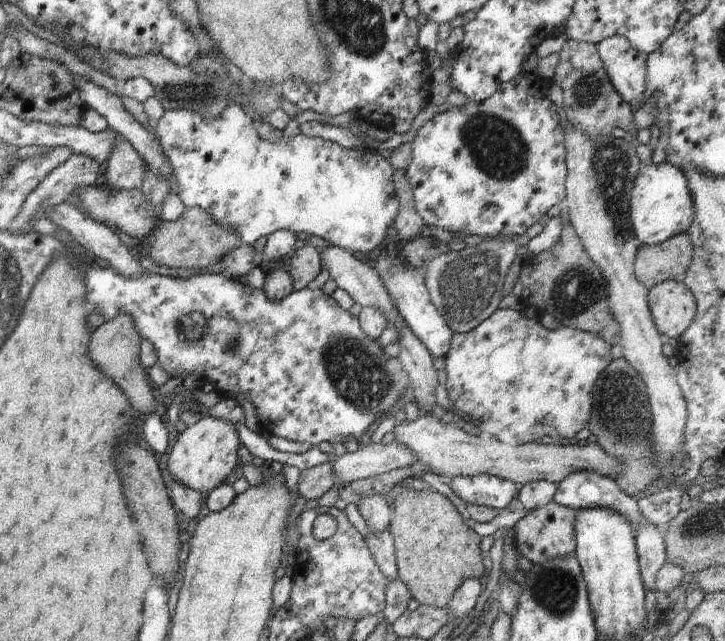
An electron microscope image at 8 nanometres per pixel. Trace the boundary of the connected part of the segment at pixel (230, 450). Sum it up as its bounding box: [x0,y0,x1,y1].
[168,417,240,494]

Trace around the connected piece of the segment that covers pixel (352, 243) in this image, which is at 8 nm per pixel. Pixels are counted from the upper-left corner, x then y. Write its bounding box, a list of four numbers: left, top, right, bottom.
[155,103,399,254]

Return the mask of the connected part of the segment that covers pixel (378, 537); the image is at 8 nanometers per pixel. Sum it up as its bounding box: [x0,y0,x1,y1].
[366,529,398,579]

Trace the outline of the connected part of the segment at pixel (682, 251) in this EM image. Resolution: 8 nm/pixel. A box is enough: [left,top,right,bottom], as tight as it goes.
[634,233,692,289]

